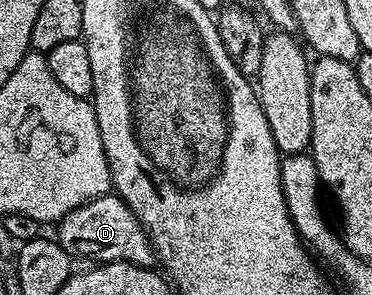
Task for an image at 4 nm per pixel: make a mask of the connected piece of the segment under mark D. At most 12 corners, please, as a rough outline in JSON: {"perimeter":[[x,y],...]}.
{"perimeter":[[109,193],[58,224],[71,257],[152,267],[156,251]]}

